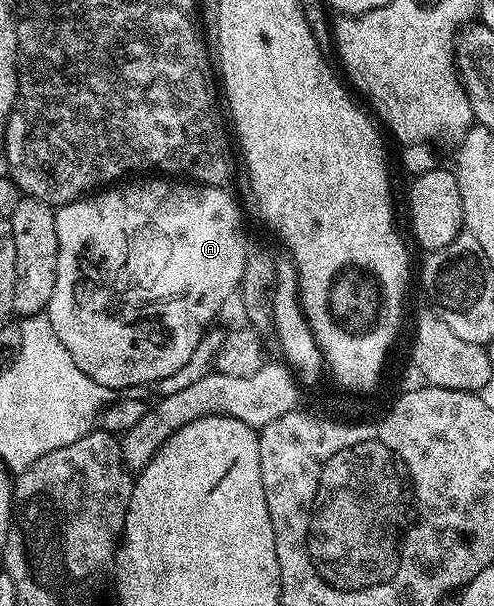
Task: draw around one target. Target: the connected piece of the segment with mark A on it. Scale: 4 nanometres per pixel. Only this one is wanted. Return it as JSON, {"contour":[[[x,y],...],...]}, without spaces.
{"contour":[[[145,177],[142,183],[122,182],[96,193],[86,194],[73,203],[65,203],[55,210],[55,233],[59,237],[59,257],[57,258],[57,276],[55,293],[47,314],[55,333],[60,335],[67,353],[87,377],[99,381],[99,385],[120,389],[120,387],[141,387],[144,383],[154,385],[160,378],[170,377],[190,361],[195,347],[205,332],[214,326],[224,301],[238,290],[243,277],[245,264],[245,235],[241,232],[241,211],[237,203],[224,187],[206,187],[192,181],[178,181],[173,177]]]}

